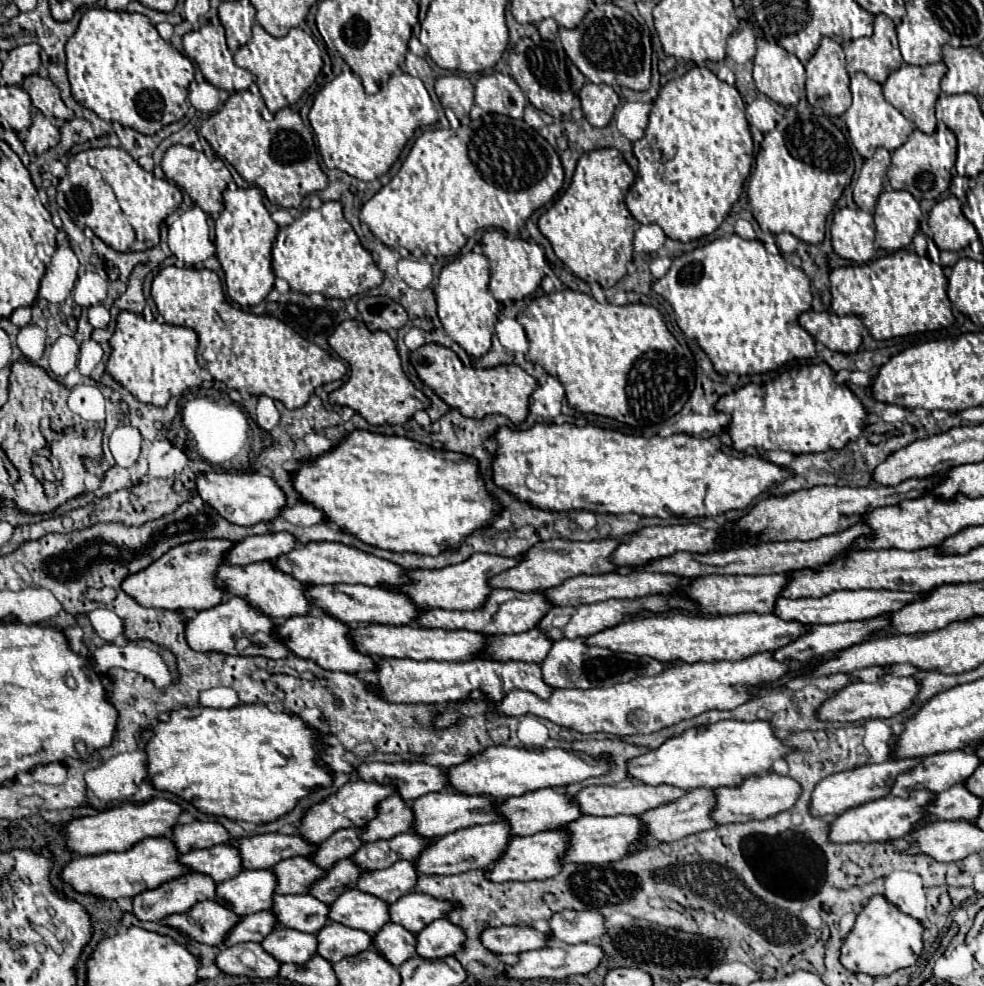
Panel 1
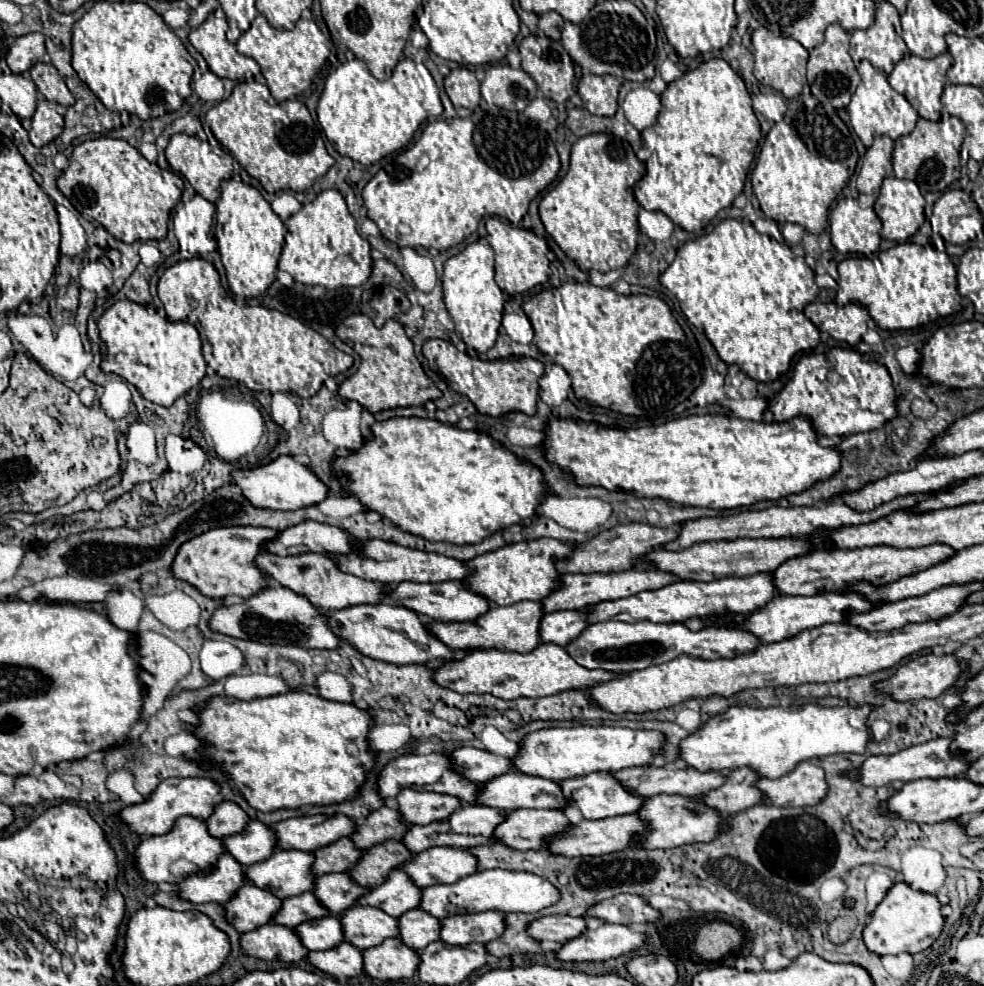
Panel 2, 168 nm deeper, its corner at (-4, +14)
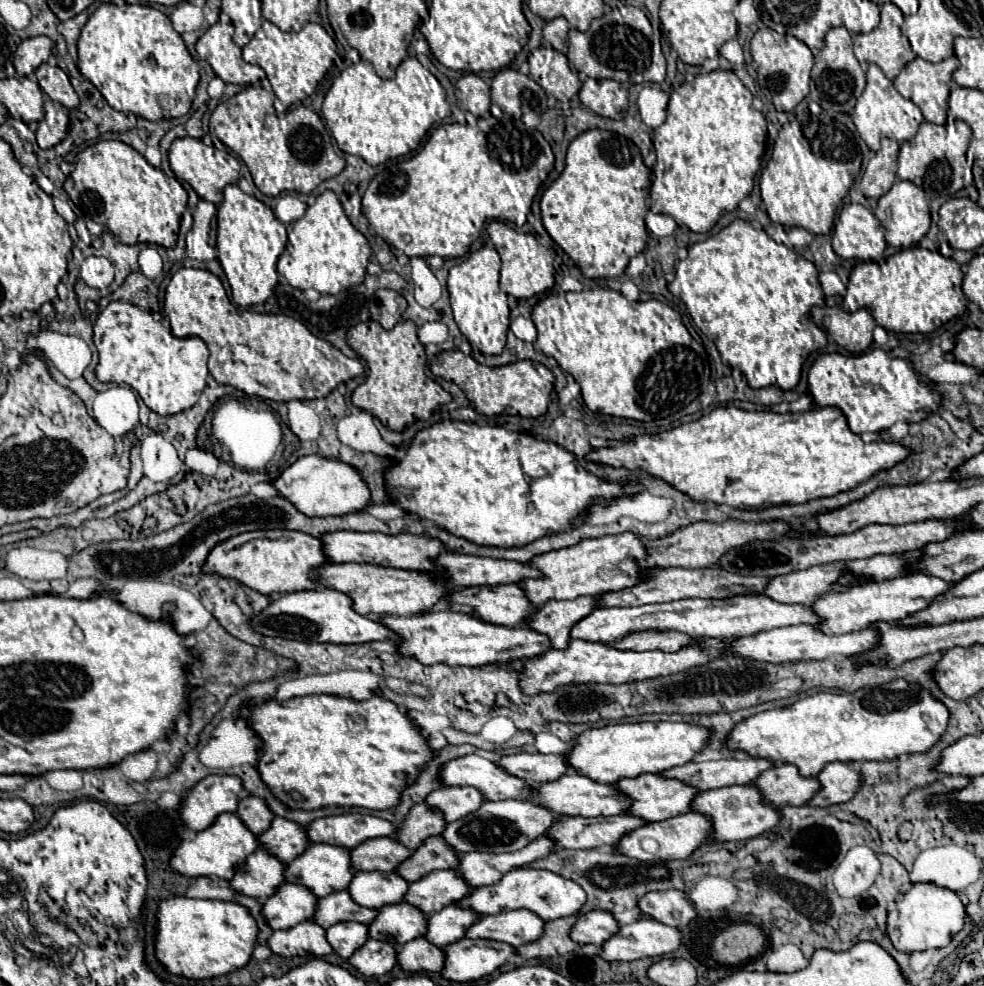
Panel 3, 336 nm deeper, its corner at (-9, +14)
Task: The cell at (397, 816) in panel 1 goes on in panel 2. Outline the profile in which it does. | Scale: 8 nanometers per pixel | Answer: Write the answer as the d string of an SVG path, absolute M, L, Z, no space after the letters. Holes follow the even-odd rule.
M406 788L406 792L398 794L398 804L406 824L430 824L448 818L456 808L460 808L462 800L448 794L414 792Z

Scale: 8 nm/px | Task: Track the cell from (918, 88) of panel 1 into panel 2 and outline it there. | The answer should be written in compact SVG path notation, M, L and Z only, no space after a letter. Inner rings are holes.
M948 52L932 58L932 60L924 60L924 58L918 58L918 56L906 56L902 58L892 74L888 76L888 82L890 86L906 96L906 100L916 108L916 112L926 118L926 120L940 120L940 110L942 110L942 102L940 102L940 96L942 96L942 90L944 90L944 84L946 84L946 70L952 66L952 56Z

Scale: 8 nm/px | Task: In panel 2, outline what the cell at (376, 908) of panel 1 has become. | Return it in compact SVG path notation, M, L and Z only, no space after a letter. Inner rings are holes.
M402 870L390 872L390 880L372 888L370 896L362 896L358 904L382 908L390 916L402 916L408 910L418 908L422 902L422 888L416 886Z

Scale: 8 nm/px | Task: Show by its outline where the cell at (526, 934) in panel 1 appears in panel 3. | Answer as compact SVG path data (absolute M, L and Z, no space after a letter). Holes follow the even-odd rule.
M587 912L571 926L571 940L577 944L603 944L619 930L615 918L609 912Z

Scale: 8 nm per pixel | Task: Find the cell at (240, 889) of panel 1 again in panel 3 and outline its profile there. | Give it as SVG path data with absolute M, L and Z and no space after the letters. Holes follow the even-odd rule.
M311 844L303 856L287 864L287 882L303 884L303 888L315 892L319 898L345 890L353 874L349 850L331 844Z

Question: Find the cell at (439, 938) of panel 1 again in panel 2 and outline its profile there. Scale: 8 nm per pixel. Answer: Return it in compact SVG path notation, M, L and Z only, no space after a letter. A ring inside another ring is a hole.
M478 912L474 916L448 916L442 920L442 940L446 944L466 946L472 942L488 944L506 930L504 912Z

